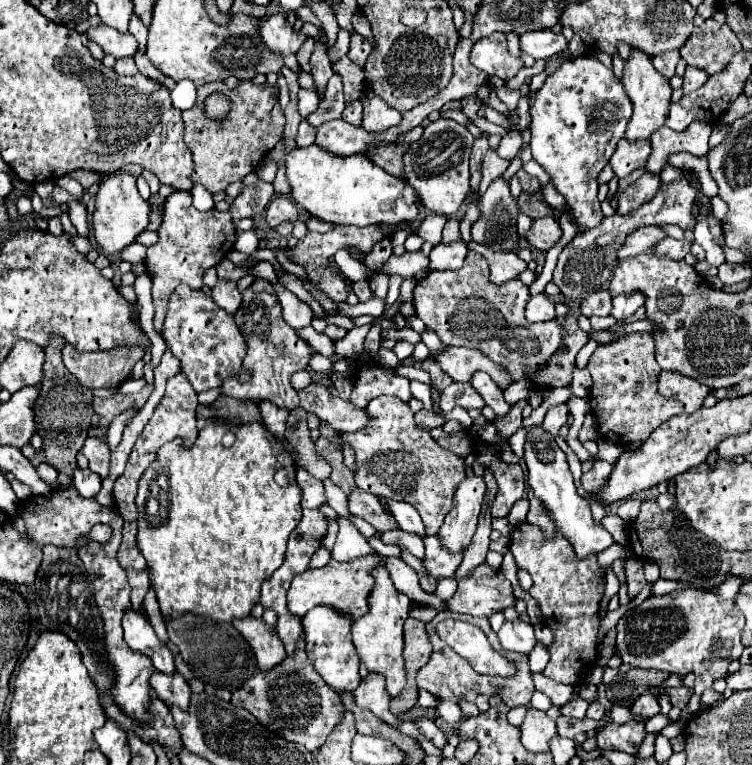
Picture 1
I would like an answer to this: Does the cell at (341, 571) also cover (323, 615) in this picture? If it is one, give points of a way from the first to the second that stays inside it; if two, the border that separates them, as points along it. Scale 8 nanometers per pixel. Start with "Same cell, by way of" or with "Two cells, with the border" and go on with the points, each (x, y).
Two cells, with the border (300, 620), (312, 608), (319, 605), (328, 605), (336, 608), (336, 610), (343, 610), (352, 615), (354, 620)

